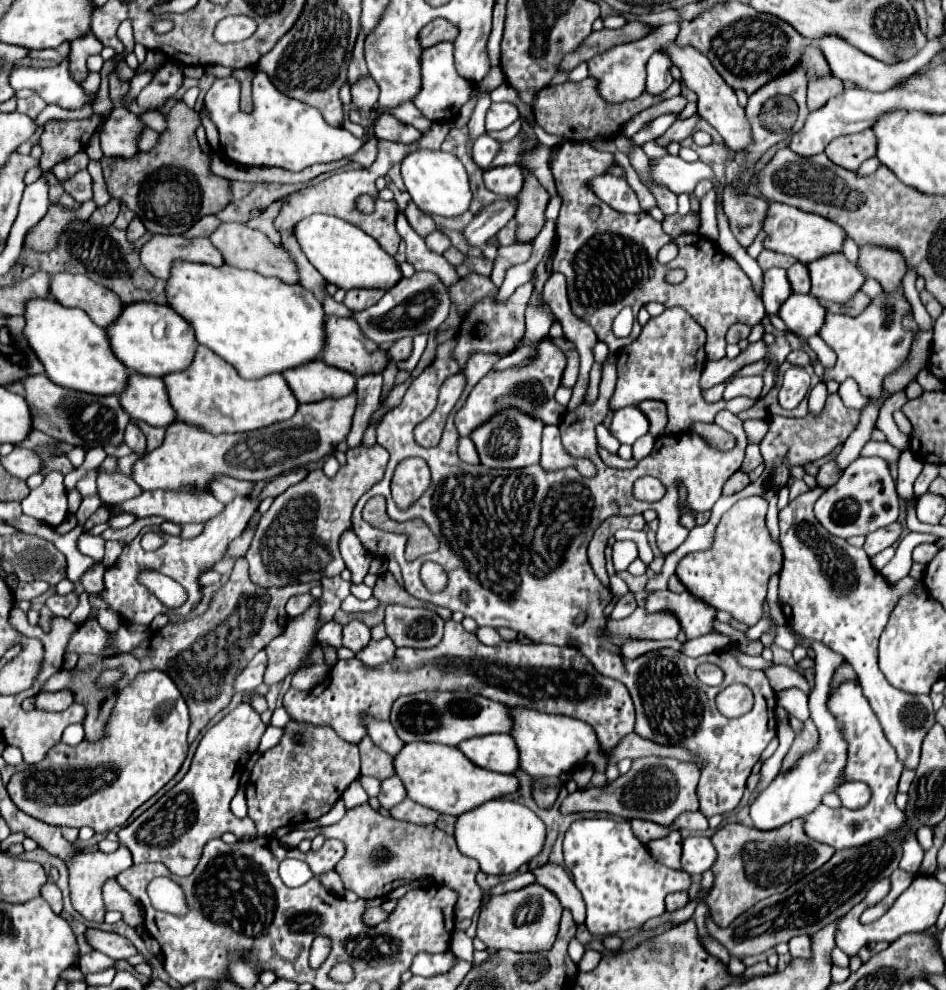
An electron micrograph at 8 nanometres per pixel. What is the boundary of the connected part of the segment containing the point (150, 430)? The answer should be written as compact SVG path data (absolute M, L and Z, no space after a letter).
M140 423L140 425L142 425L142 431L144 431L146 439L148 439L146 453L150 453L150 451L154 451L156 447L160 447L160 445L162 445L162 441L164 441L164 429L154 429L154 427L144 425L144 423Z

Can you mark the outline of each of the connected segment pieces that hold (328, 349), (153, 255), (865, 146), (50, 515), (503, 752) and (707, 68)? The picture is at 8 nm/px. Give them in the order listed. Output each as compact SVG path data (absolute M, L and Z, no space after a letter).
M326 315L324 321L324 351L320 359L332 367L344 369L352 375L364 373L382 373L388 361L388 353L380 351L378 345L366 341L350 319L340 319L334 315Z
M152 235L140 249L142 265L158 279L166 279L172 267L172 261L184 259L192 263L208 263L208 265L224 265L220 251L208 239L186 239L182 235Z
M868 129L858 135L836 137L834 141L828 143L824 153L828 155L828 159L838 163L840 167L844 167L848 171L856 171L860 167L860 163L864 163L866 159L876 155L874 149L876 149L876 139L872 137L872 131Z
M60 471L46 473L42 485L32 489L30 495L26 499L22 499L22 513L30 515L50 527L60 525L68 515L64 473L60 473Z
M494 733L466 739L458 749L478 767L496 773L512 773L518 769L518 749L510 735Z
M672 41L668 45L662 45L658 51L664 53L664 55L668 55L670 61L672 61L672 65L676 65L680 69L684 85L698 95L698 113L722 135L722 139L726 141L726 145L730 149L734 149L734 151L744 149L744 145L750 141L748 121L744 121L744 109L738 105L734 89L728 87L728 85L724 85L722 77L712 67L712 63L708 61L708 57L704 57L696 47L692 47L692 45L678 45L676 41Z

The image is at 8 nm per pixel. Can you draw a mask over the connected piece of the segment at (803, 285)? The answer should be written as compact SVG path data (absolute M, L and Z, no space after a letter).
M796 261L788 269L788 281L790 281L792 293L810 293L810 277L808 277L808 271L806 271L804 263Z

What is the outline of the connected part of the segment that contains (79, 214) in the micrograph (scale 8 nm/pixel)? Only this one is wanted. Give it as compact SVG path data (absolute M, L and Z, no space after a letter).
M90 199L82 203L80 209L64 209L60 205L50 205L44 219L34 225L26 235L26 245L32 249L52 249L56 245L58 233L62 233L74 219L88 219L96 209L96 203Z

